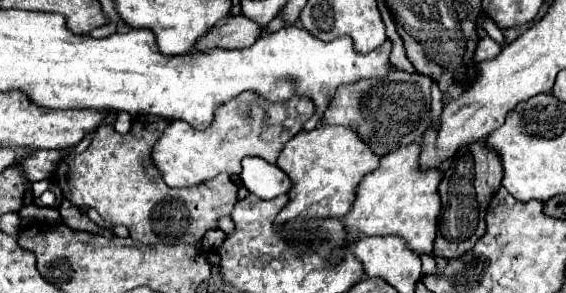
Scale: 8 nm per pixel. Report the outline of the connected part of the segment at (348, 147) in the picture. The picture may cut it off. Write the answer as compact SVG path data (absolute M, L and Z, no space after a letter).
M321 123L317 129L301 131L291 141L287 141L285 149L281 151L277 159L277 167L281 167L293 181L293 189L289 191L289 203L275 219L275 223L285 223L287 219L295 219L295 217L327 217L327 215L343 217L347 215L355 203L357 185L367 173L379 167L379 157L369 149L367 143L361 141L361 137L353 129L343 127L343 125Z

